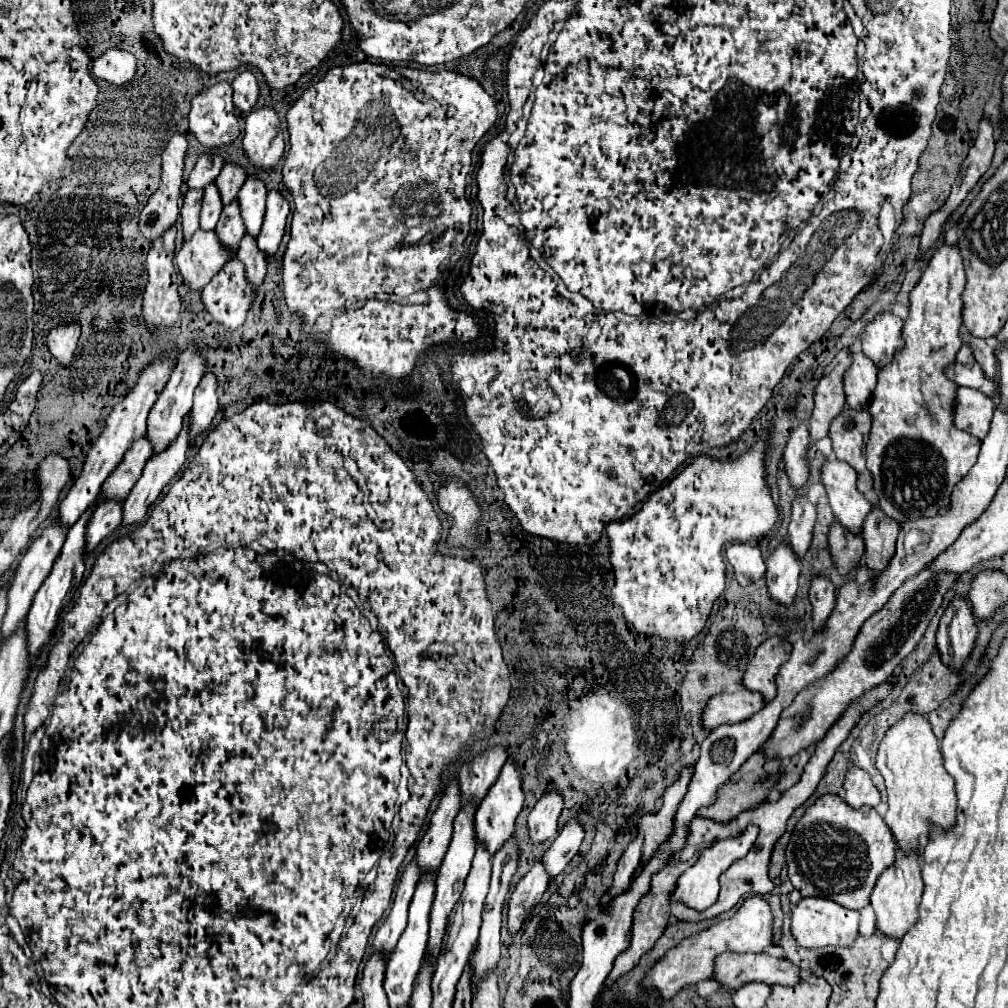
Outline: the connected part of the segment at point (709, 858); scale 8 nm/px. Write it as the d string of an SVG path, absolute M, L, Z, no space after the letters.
M750 826L746 828L738 838L726 838L726 840L720 840L716 842L714 846L706 848L700 858L696 860L696 864L692 868L688 868L680 878L678 878L678 886L672 894L672 900L682 900L686 906L690 908L696 908L696 910L704 910L704 908L710 908L716 900L718 900L718 892L720 892L720 886L718 886L718 876L738 858L746 856L748 850L752 848L754 840L758 836L758 828L756 826Z

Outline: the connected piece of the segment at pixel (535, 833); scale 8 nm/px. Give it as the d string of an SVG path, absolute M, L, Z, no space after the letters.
M558 792L544 794L528 816L528 836L532 844L546 842L558 832L558 816L562 812L562 796Z

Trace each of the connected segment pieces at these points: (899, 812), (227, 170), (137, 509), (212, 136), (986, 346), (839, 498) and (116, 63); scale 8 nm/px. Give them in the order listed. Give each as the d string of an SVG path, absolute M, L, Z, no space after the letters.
M906 714L890 728L880 742L876 768L884 776L888 790L888 810L884 814L884 822L894 832L902 852L922 852L922 844L928 840L932 826L946 830L956 824L954 780L942 766L940 744L924 716Z
M224 164L220 176L214 182L218 186L218 190L220 190L224 206L230 204L230 200L236 200L236 196L238 196L244 182L246 182L246 172L240 166Z
M188 416L184 418L184 428L178 434L176 442L162 454L152 456L142 472L142 478L138 480L138 484L130 490L128 498L122 504L122 524L120 528L130 528L142 520L138 518L146 518L148 508L156 502L156 498L160 496L162 488L174 480L176 472L182 470L182 466L186 466L188 458Z
M230 84L210 86L192 100L190 132L204 148L222 148L238 138L240 128Z
M962 334L962 340L968 342L972 348L974 348L974 356L976 356L976 362L980 364L980 368L984 370L986 378L994 380L996 374L998 374L998 360L996 360L996 354L994 354L994 346L992 342L986 342L982 338L974 338L970 334Z
M828 458L822 468L822 484L826 488L836 520L848 532L862 532L862 520L870 512L870 504L856 490L856 472L846 462Z
M110 48L98 60L94 60L92 72L100 80L106 80L110 84L120 86L120 84L126 84L134 76L136 58L126 50Z

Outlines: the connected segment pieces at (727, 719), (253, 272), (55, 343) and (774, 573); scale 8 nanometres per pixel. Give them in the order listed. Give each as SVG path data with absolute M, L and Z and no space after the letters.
M736 690L736 692L722 692L714 698L710 698L708 708L702 716L704 728L718 728L720 724L738 724L760 712L760 708L766 702L762 702L762 696L758 692L750 690Z
M244 236L240 242L238 260L244 264L246 280L254 288L254 296L256 296L258 288L264 284L264 278L266 278L266 258L250 236Z
M70 324L64 328L54 328L48 334L48 350L52 358L60 364L60 368L68 368L74 360L74 350L78 346L78 336L80 336L80 326Z
M780 544L774 554L766 560L766 586L768 594L776 604L792 606L798 590L800 562L796 560L792 548L788 544Z

